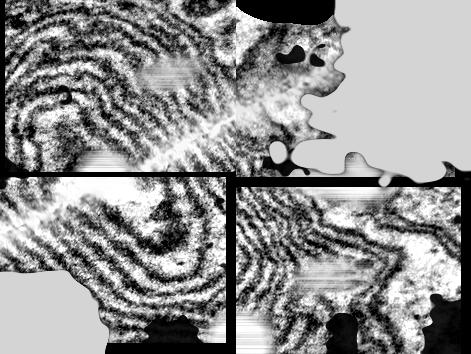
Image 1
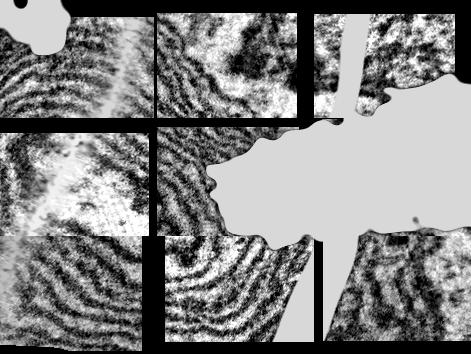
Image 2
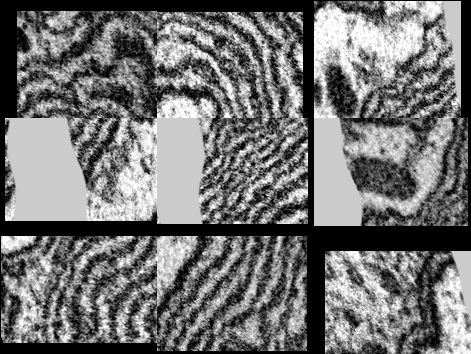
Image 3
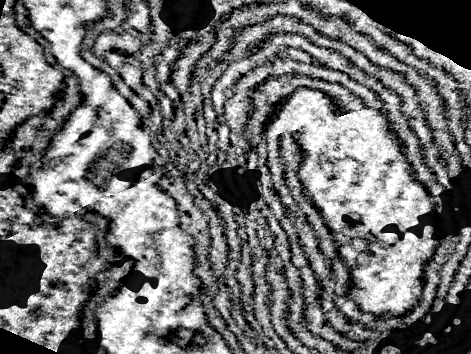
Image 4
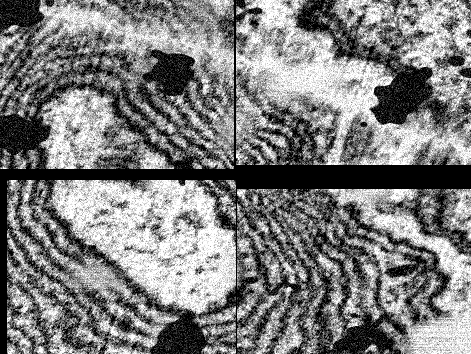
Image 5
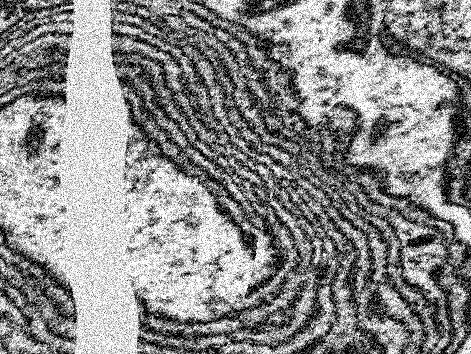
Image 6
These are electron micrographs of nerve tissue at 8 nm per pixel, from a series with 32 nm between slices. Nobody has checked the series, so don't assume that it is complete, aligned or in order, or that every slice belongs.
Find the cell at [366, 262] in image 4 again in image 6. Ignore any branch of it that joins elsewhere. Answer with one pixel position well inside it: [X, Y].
[161, 235]

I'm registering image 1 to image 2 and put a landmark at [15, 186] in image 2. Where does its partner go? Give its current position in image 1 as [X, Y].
[41, 165]

